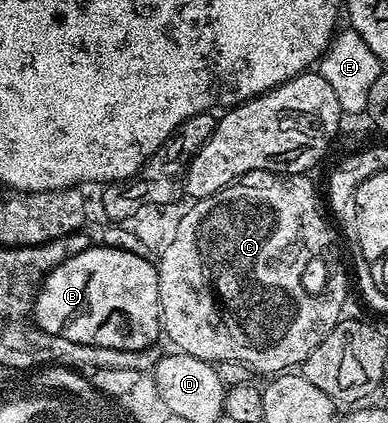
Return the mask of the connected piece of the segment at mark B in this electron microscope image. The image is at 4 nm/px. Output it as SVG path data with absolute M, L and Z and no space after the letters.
M90 244L83 252L71 256L71 260L45 275L31 303L32 312L32 321L37 328L78 344L123 350L145 349L153 346L156 338L160 339L163 334L157 267L150 259L135 256L135 252Z

